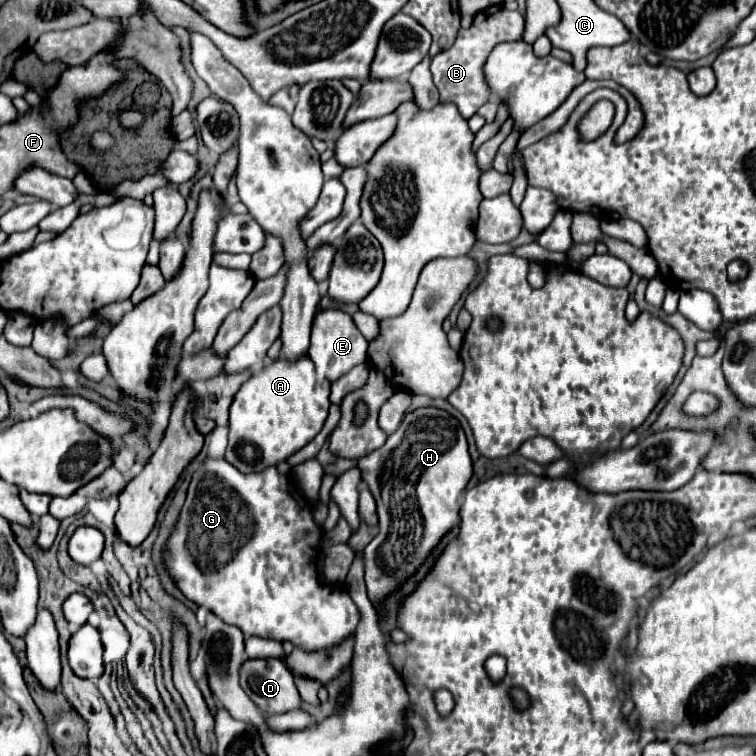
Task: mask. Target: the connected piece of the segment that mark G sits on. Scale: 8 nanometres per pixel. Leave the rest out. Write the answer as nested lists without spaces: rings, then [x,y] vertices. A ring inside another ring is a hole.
[[[208,458],[204,462],[202,472],[198,474],[198,478],[192,478],[190,488],[188,488],[188,496],[186,502],[182,506],[180,512],[180,520],[176,524],[176,530],[168,542],[168,550],[170,550],[170,558],[168,558],[168,566],[170,566],[170,574],[176,580],[178,588],[182,590],[182,594],[200,604],[206,606],[208,610],[220,614],[220,618],[224,622],[230,622],[234,626],[238,626],[246,636],[262,636],[262,638],[274,638],[274,640],[290,640],[296,646],[302,646],[304,650],[320,650],[320,648],[330,648],[338,642],[342,642],[348,634],[352,634],[358,626],[358,616],[356,616],[356,604],[348,598],[348,592],[344,588],[332,590],[324,584],[318,582],[318,574],[316,574],[316,566],[314,566],[314,558],[318,554],[320,548],[320,540],[322,540],[322,530],[320,526],[314,524],[312,520],[312,512],[310,506],[306,504],[306,500],[298,494],[298,490],[294,488],[294,484],[288,482],[288,478],[284,474],[280,474],[276,470],[276,466],[270,466],[262,472],[256,474],[242,474],[240,470],[236,470],[230,462],[220,462],[220,460],[212,460]]]

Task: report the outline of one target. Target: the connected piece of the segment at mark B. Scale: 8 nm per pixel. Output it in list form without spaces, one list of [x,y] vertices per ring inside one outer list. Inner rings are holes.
[[[502,4],[488,6],[486,10],[478,12],[474,16],[474,22],[470,28],[460,28],[456,42],[448,48],[442,50],[432,58],[430,72],[434,76],[434,84],[440,92],[442,102],[454,102],[458,106],[458,112],[468,120],[470,116],[476,114],[476,110],[488,102],[488,86],[484,86],[484,58],[488,58],[492,46],[496,42],[506,42],[506,40],[516,40],[522,38],[524,30],[524,16],[518,10],[506,10]]]

